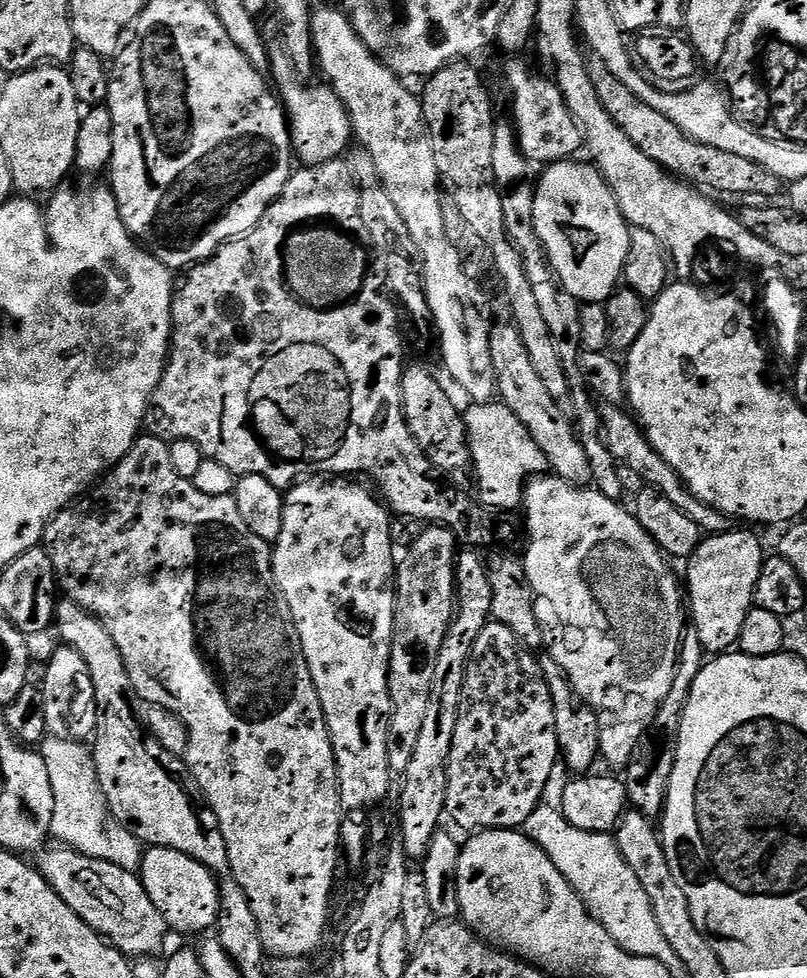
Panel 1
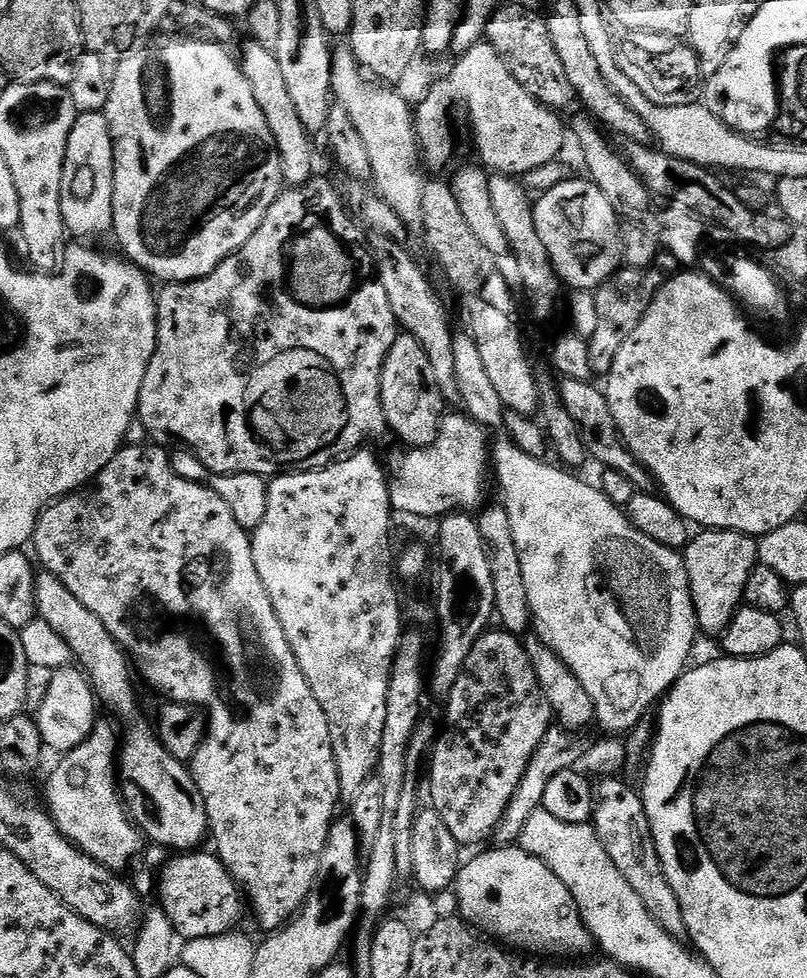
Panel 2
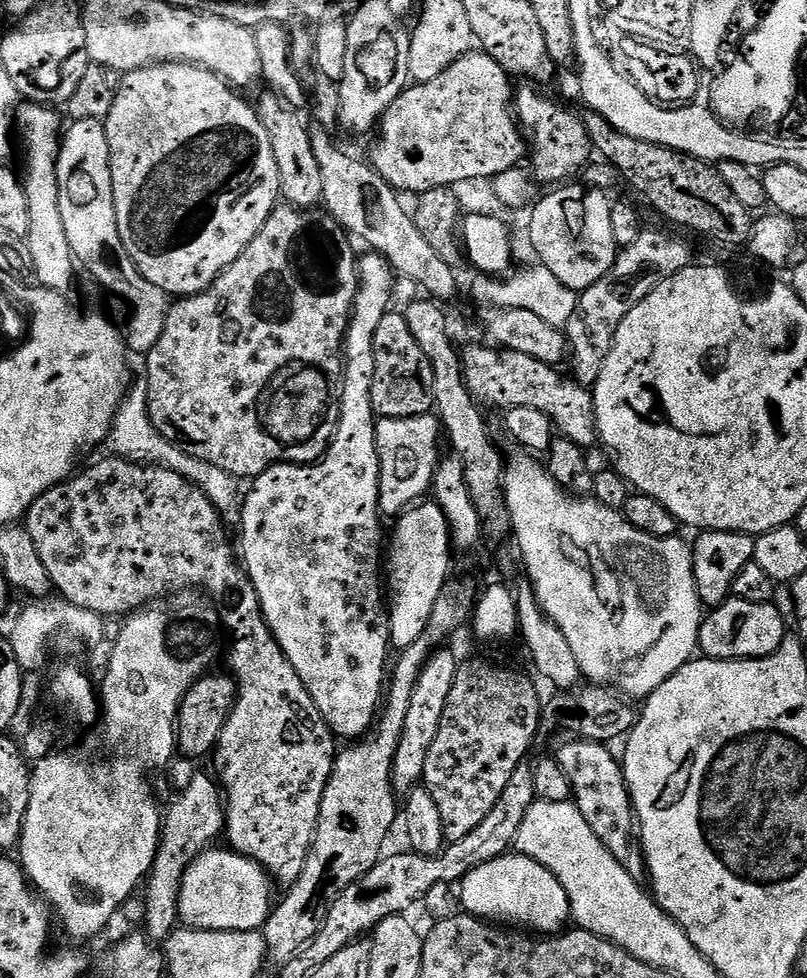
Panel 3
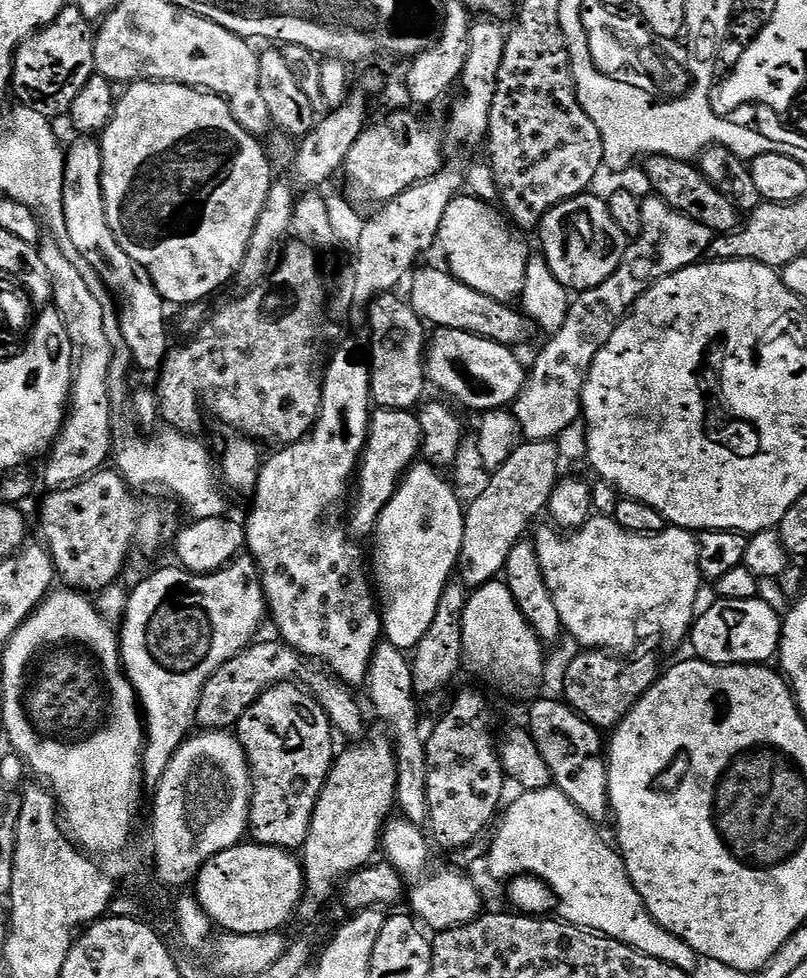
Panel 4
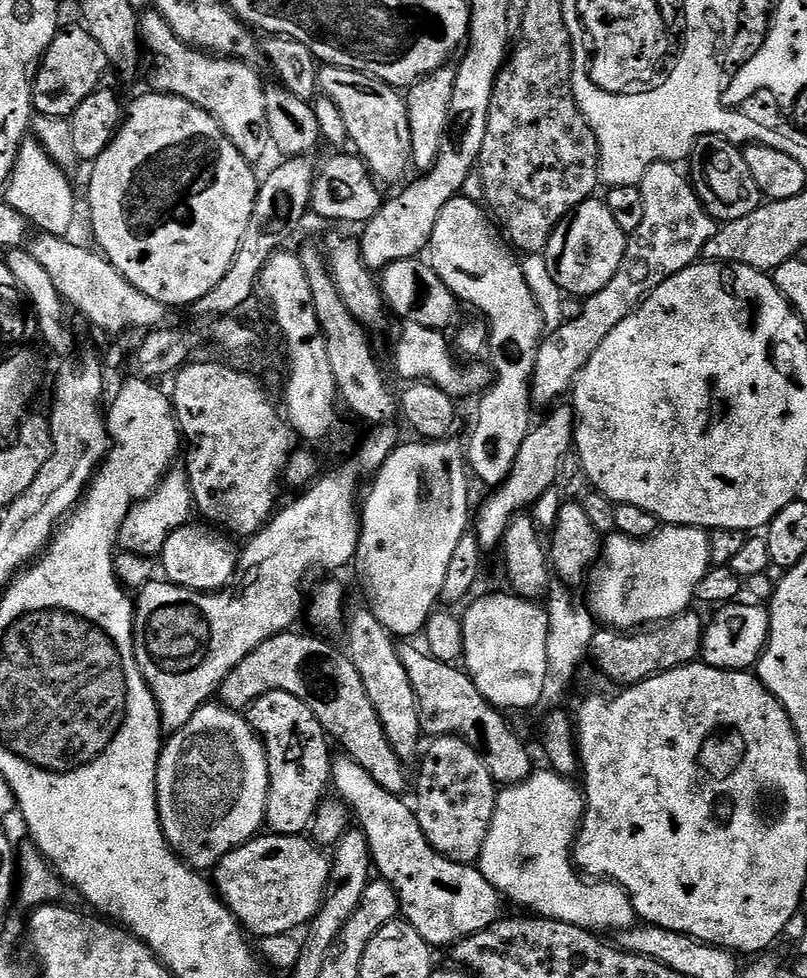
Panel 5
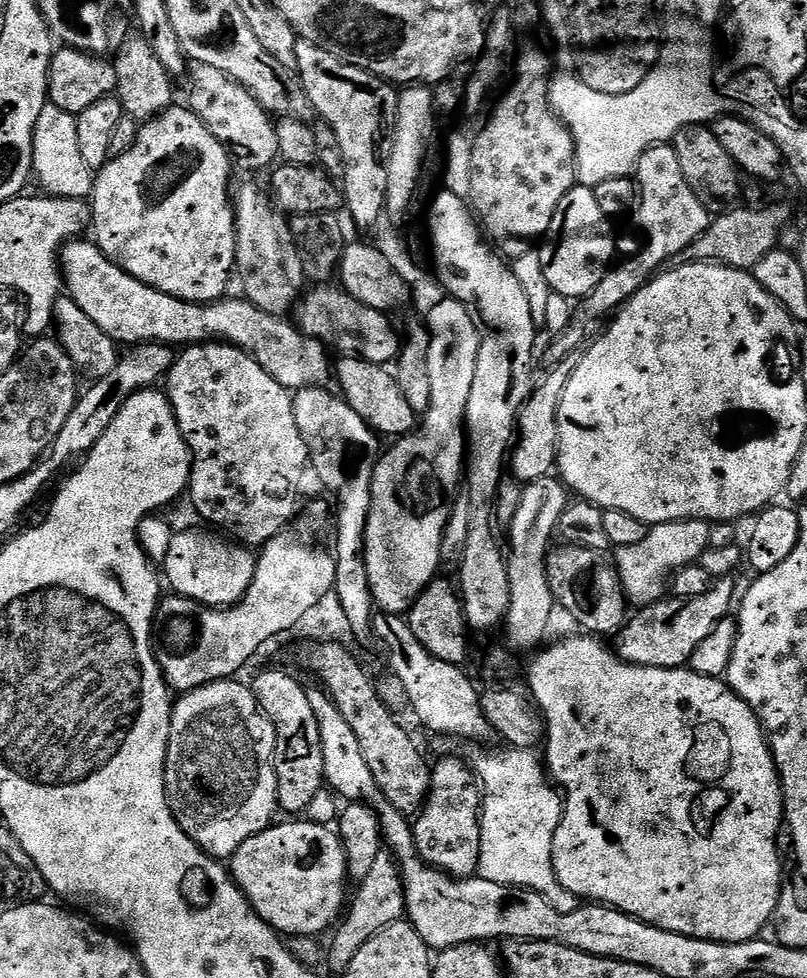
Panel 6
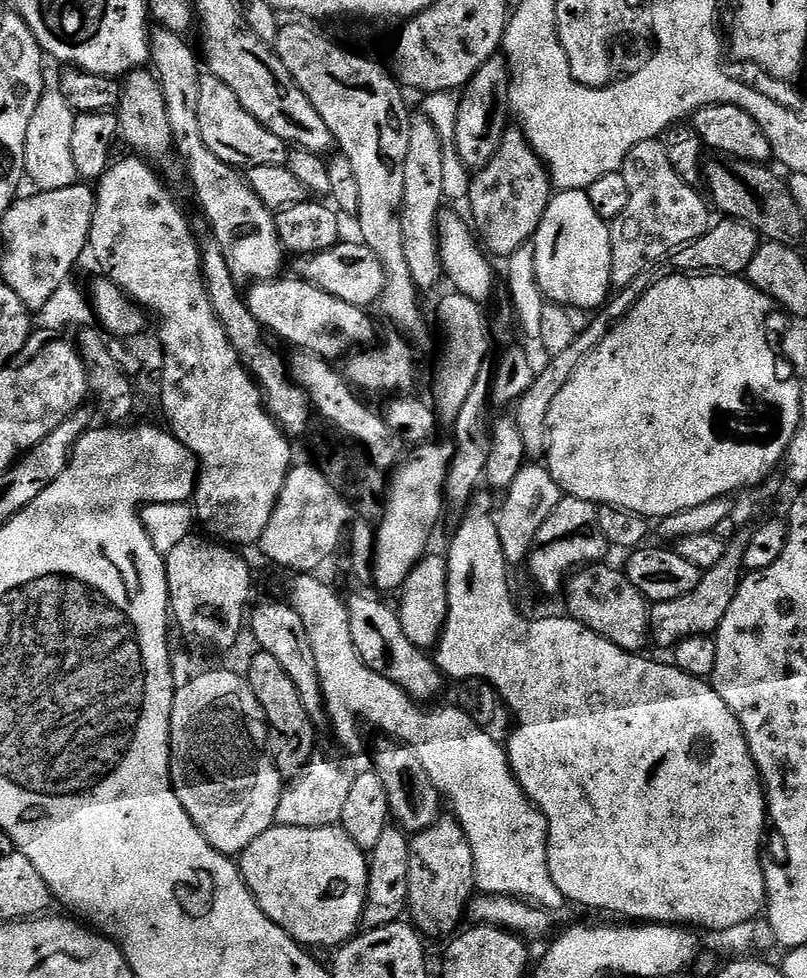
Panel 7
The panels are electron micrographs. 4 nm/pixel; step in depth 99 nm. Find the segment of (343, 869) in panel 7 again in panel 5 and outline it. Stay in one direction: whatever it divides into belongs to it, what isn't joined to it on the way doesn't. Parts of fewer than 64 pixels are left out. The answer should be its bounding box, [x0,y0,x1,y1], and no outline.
[214,835,330,938]

